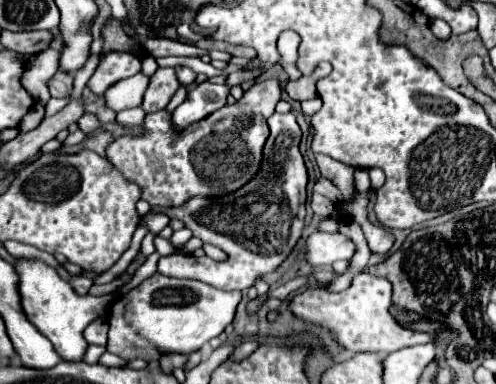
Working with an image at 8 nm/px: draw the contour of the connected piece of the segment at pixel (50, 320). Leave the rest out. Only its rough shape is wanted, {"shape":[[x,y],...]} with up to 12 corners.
{"shape":[[42,261],[16,265],[22,307],[62,361],[112,295],[80,297]]}

